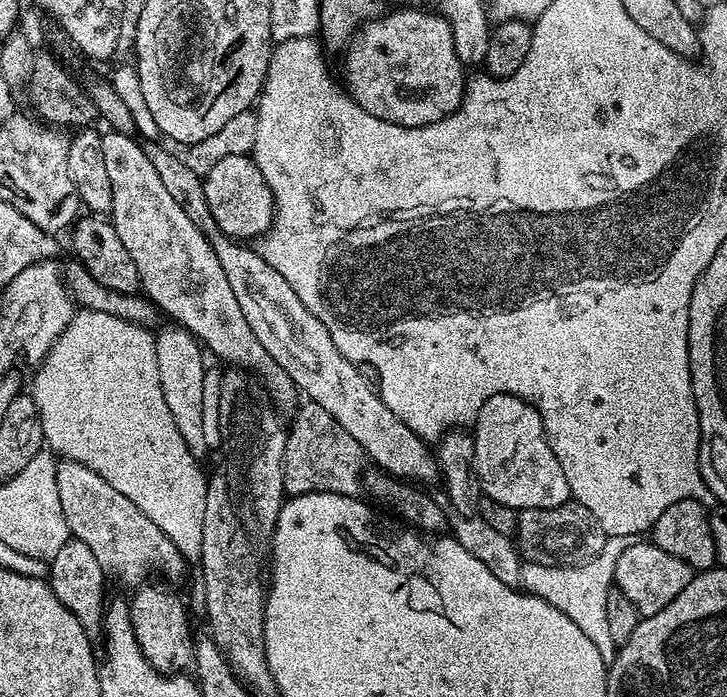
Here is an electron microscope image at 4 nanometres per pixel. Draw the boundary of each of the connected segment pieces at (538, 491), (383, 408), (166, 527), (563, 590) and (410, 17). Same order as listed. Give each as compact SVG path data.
M505 392L491 395L473 421L472 437L474 469L483 495L517 512L522 509L553 509L569 503L569 483L547 442L541 415L524 399Z
M145 139L142 146L143 154L153 163L154 170L158 172L158 178L166 190L173 195L190 222L193 222L198 232L209 242L255 338L274 358L274 362L290 375L301 393L308 400L318 402L330 413L358 442L365 455L379 465L377 467L383 473L398 480L418 484L434 479L437 481L440 473L435 453L429 451L429 445L397 418L396 412L384 402L373 383L371 386L357 369L359 367L341 354L335 335L318 319L315 312L305 306L297 291L290 286L290 282L287 282L274 266L270 266L260 256L259 251L241 246L226 235L214 221L209 212L209 203L206 202L203 179L190 169L185 159L179 159L172 151L165 150L160 143Z
M98 310L77 311L73 315L70 326L66 326L63 334L56 339L56 345L48 351L48 355L37 367L41 368L37 370L36 377L32 380L30 395L32 401L38 406L38 414L42 418L45 445L63 459L78 462L82 466L94 470L94 474L102 474L102 478L106 478L106 482L110 482L110 486L114 486L114 490L118 490L118 494L126 494L126 498L130 498L130 502L134 502L134 506L138 506L138 510L142 510L142 514L146 514L146 518L150 518L150 522L154 522L154 526L158 526L158 530L162 530L162 534L166 534L166 538L170 538L170 542L174 542L178 546L185 561L196 562L199 561L202 554L202 522L206 518L206 490L209 477L206 472L204 476L203 470L199 468L198 459L190 454L186 442L178 432L174 414L166 406L162 382L159 380L158 354L155 353L156 336L148 331L149 329L145 325L131 324L130 321L118 318L114 314L102 314Z
M634 536L607 537L602 550L598 550L594 558L569 568L521 563L520 584L529 596L542 598L550 602L550 606L562 610L562 614L566 614L566 618L570 618L570 622L574 622L574 626L578 626L578 630L582 630L582 634L586 634L586 638L590 638L590 642L598 646L598 654L602 654L602 658L610 662L616 657L618 645L614 642L614 638L610 638L608 619L606 619L608 589L614 584L614 566L618 562L618 554L622 554L622 550L634 546L637 542L637 537Z
M401 7L395 11L369 20L348 41L348 47L342 53L344 59L342 84L352 100L358 102L362 110L366 110L366 114L374 114L374 118L382 118L382 122L407 128L421 128L430 122L438 122L452 115L453 110L460 107L464 97L466 66L454 50L454 38L443 16L435 11L432 13L428 12L429 10L410 7Z

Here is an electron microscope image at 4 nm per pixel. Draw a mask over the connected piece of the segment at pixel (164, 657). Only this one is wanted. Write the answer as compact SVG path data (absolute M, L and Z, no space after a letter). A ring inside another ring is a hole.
M145 582L135 589L130 597L129 616L132 629L136 631L136 641L150 666L165 674L180 674L191 669L196 663L194 635L188 625L188 612L184 604L171 592L164 582Z

